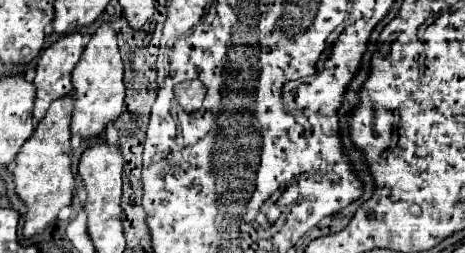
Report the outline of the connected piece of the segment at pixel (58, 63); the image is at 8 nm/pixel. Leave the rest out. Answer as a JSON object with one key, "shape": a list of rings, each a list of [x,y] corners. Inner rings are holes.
{"shape":[[[72,32],[60,36],[52,46],[42,50],[40,60],[36,62],[36,104],[34,118],[42,120],[50,104],[60,96],[72,92],[72,70],[80,60],[84,50],[82,34]]]}

